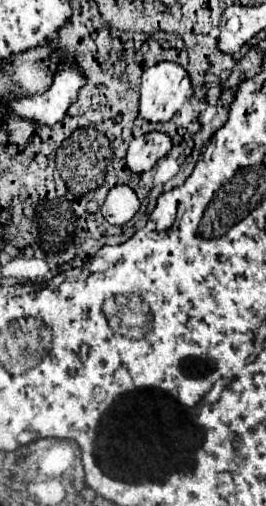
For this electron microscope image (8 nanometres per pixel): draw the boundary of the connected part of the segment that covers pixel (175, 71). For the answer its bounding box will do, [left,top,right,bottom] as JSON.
[140,62,192,122]

